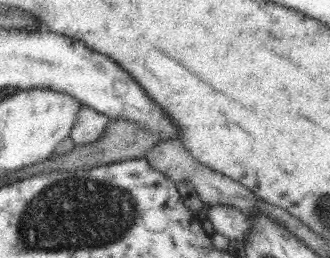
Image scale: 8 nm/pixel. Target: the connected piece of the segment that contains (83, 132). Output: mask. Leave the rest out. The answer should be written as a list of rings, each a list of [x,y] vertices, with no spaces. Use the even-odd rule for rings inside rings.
[[[82,105],[80,111],[78,111],[76,125],[70,129],[68,136],[76,146],[93,143],[104,133],[108,120],[106,114],[101,114],[90,109],[90,107]]]

